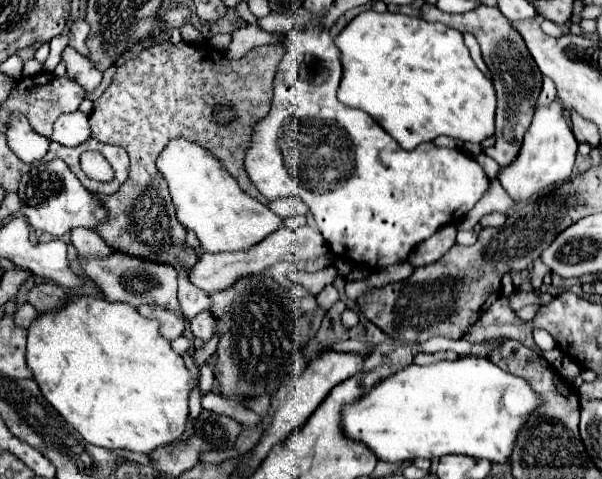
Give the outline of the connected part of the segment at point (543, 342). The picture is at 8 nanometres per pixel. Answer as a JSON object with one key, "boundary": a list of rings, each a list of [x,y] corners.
{"boundary":[[[534,329],[534,341],[536,341],[536,345],[540,349],[552,349],[552,347],[556,347],[554,339],[546,331],[542,331],[542,329]]]}

